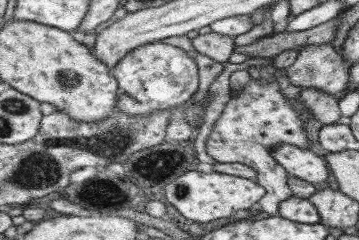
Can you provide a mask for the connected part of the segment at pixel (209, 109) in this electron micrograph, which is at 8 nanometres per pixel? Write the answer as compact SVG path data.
M247 58L239 64L233 64L226 61L223 62L222 65L224 66L224 70L222 70L222 72L220 72L220 74L218 74L214 80L212 80L212 84L210 84L208 88L207 95L211 96L211 100L208 102L208 106L205 108L203 123L197 128L199 132L194 138L193 146L195 148L195 156L200 163L214 164L217 162L205 152L204 140L206 140L208 132L211 131L216 123L216 120L220 117L224 106L226 106L230 100L228 81L229 75L237 69L246 70L246 68L251 65L264 67L267 70L273 70L273 62L270 58Z

